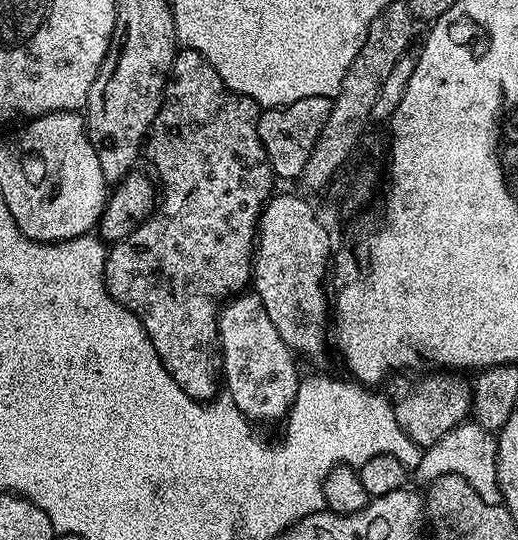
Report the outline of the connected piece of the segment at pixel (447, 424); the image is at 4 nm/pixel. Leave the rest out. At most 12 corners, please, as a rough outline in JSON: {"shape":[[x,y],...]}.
{"shape":[[460,373],[396,387],[398,425],[421,449],[469,418]]}

